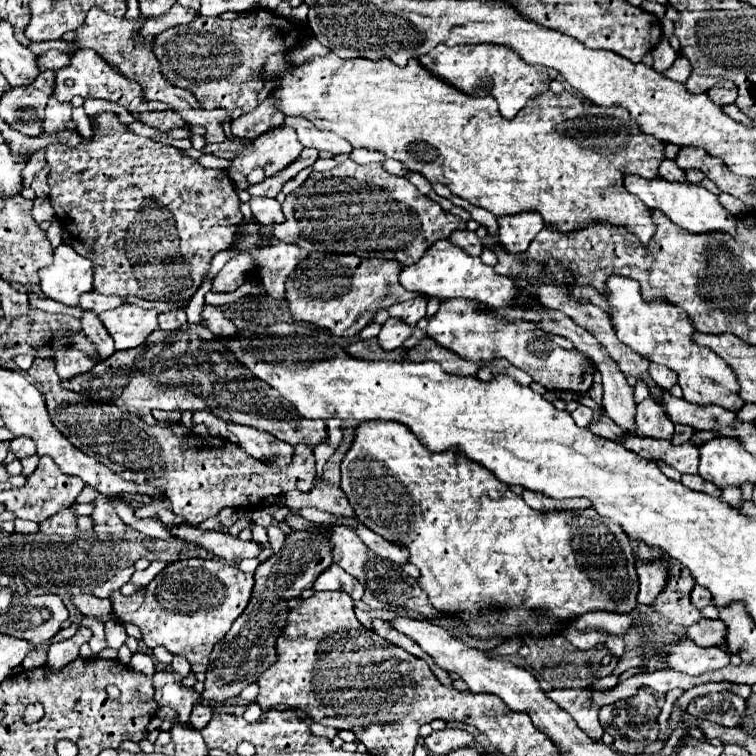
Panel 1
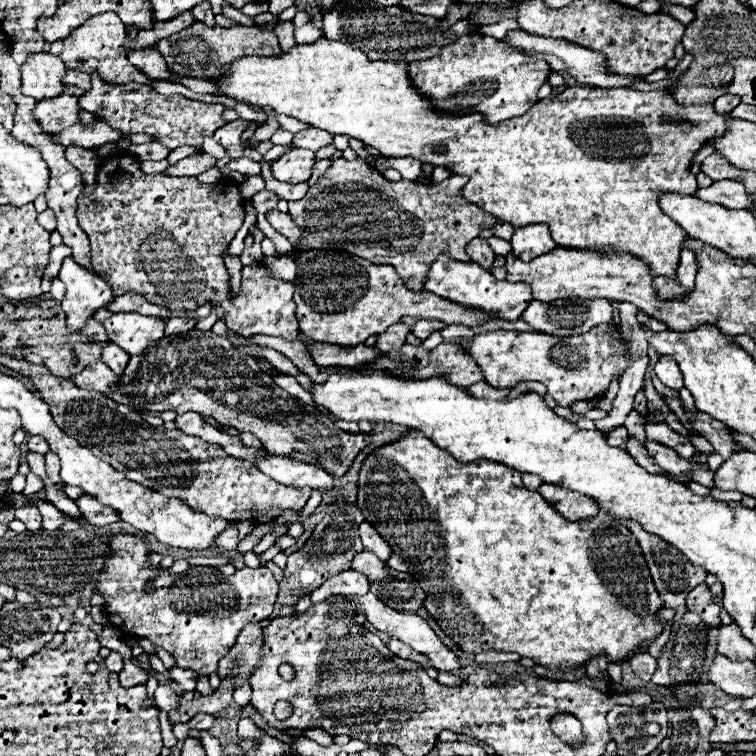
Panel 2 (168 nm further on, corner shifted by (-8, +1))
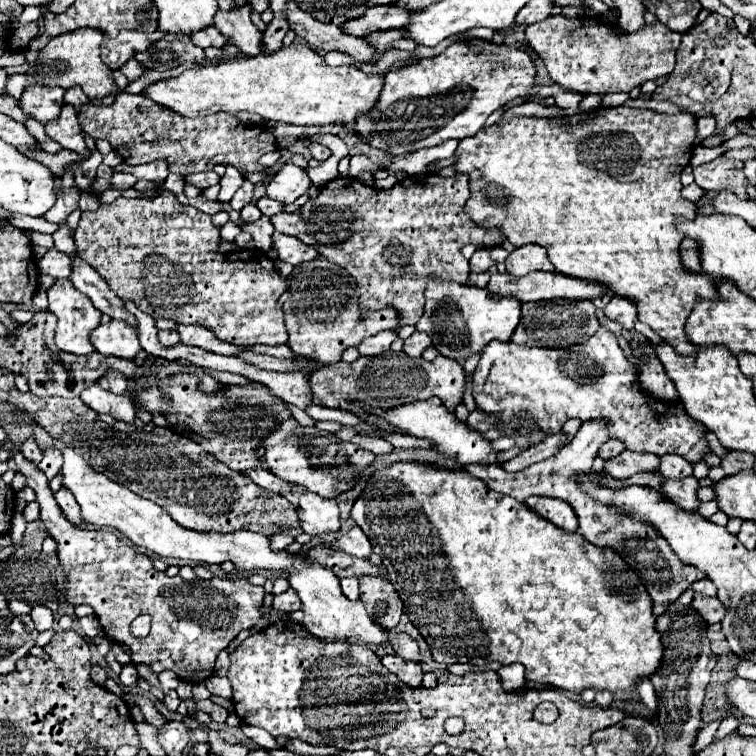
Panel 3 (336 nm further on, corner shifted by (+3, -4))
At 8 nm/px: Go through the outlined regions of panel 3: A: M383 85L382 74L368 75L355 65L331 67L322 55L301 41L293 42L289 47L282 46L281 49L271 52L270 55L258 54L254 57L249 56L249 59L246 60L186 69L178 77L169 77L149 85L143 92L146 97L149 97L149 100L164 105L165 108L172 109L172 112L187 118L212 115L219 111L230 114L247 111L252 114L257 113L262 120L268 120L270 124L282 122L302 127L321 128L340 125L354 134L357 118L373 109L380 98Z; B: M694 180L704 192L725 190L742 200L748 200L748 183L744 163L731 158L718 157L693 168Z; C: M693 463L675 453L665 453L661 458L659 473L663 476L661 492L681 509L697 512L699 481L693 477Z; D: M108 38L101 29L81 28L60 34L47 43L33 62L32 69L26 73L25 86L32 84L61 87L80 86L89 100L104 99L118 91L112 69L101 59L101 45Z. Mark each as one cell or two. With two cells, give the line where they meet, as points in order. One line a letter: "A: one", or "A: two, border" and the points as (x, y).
A: one
B: one
C: two, border (692, 475), (680, 478), (663, 477)
D: one

